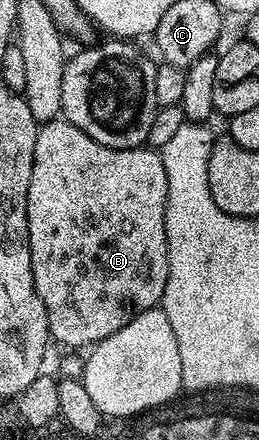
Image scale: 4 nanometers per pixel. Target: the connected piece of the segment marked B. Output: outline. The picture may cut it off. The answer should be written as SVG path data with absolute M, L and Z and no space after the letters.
M55 119L47 121L39 128L36 135L36 155L32 159L32 183L28 187L28 243L32 247L32 275L36 279L36 291L40 295L40 299L44 299L44 311L48 311L48 327L50 328L51 338L55 342L66 345L67 350L82 351L87 347L93 347L99 341L108 339L108 335L112 335L116 331L120 331L120 327L124 327L134 317L135 313L142 313L145 309L155 308L161 302L164 295L164 283L168 283L168 243L166 242L166 200L168 199L168 175L164 175L164 163L159 150L151 147L139 147L136 149L113 149L112 147L104 147L104 143L96 143L96 139L92 139L88 135L84 135L84 131L80 131L80 127L76 127L65 119Z

